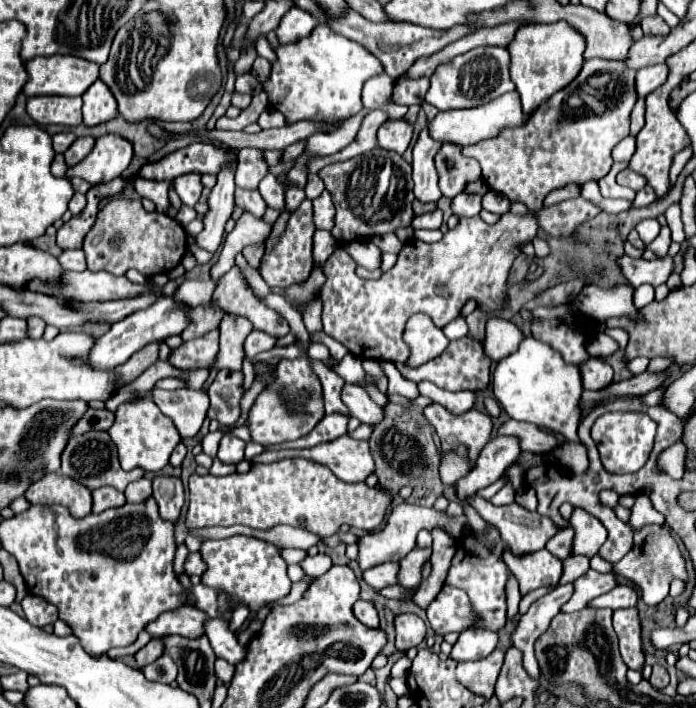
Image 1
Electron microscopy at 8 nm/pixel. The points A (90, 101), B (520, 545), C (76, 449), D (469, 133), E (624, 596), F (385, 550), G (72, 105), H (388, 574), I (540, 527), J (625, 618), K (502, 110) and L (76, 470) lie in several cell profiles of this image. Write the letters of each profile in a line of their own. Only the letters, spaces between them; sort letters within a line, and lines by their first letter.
A
B I
C L
D K
E
F
G
H
J

